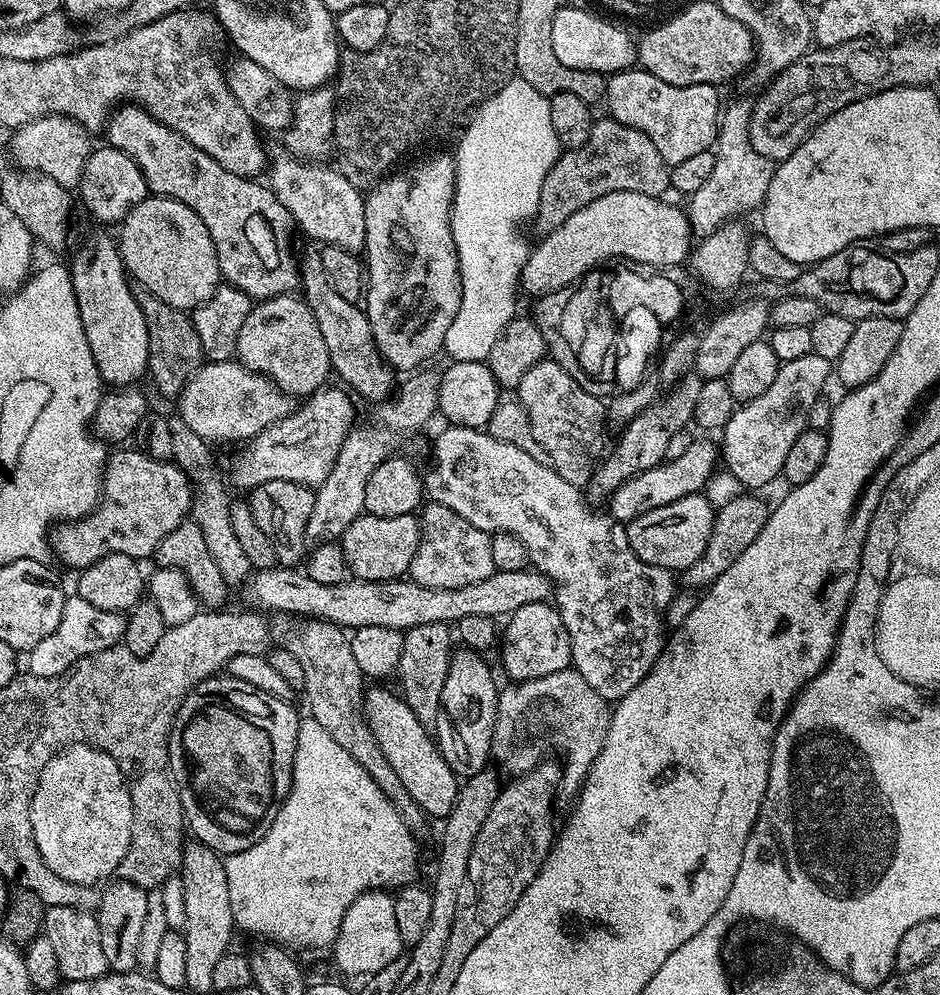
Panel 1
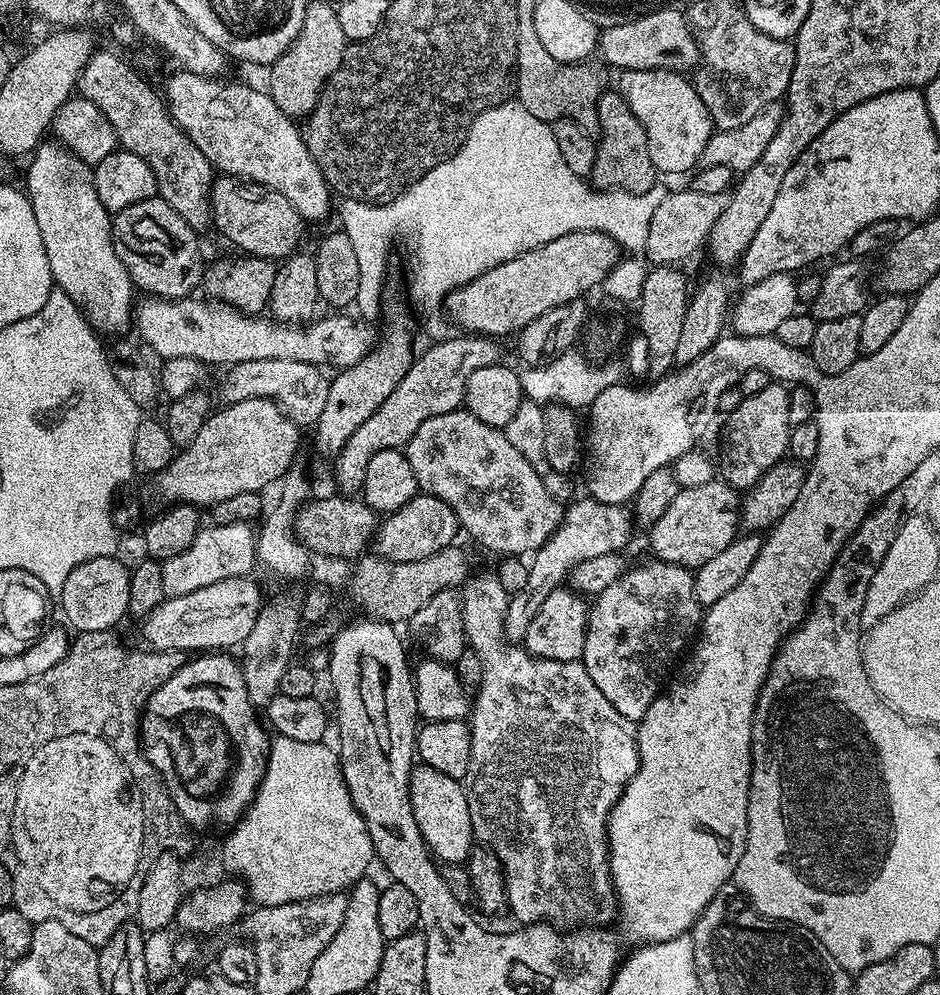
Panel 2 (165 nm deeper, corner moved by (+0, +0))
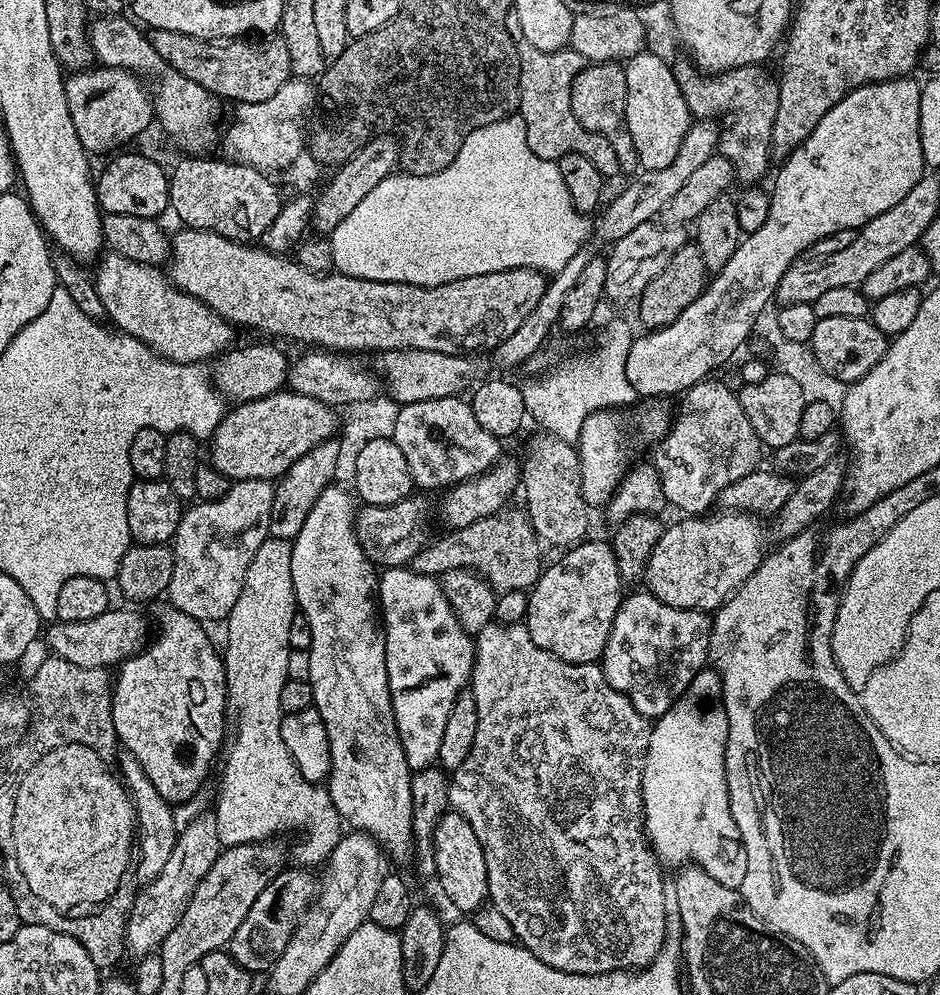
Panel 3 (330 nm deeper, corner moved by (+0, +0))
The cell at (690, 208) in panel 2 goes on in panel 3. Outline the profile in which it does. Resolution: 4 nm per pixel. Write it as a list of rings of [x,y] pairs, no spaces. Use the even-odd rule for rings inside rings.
[[[649,222],[638,226],[634,230],[630,230],[630,234],[620,237],[611,245],[612,253],[607,253],[606,259],[606,282],[604,295],[608,300],[632,300],[635,301],[642,294],[642,290],[646,290],[646,286],[655,276],[658,275],[666,266],[666,262],[670,262],[670,258],[674,258],[674,254],[678,254],[678,250],[686,243],[684,236],[685,229],[680,226],[667,226],[663,228],[660,222]]]

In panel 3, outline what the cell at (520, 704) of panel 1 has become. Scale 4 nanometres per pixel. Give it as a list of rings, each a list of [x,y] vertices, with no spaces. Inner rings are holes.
[[[493,622],[475,633],[476,640],[476,661],[472,664],[472,684],[470,690],[474,694],[478,702],[478,734],[474,734],[474,746],[470,746],[470,758],[466,758],[466,762],[462,762],[462,766],[454,769],[450,776],[448,785],[448,803],[451,811],[457,812],[462,818],[466,818],[466,822],[470,822],[474,834],[478,834],[478,842],[482,842],[482,854],[486,854],[486,874],[488,875],[488,900],[491,907],[502,910],[503,916],[510,922],[510,926],[514,926],[514,934],[516,940],[529,948],[539,960],[546,962],[546,966],[554,966],[554,970],[562,970],[570,974],[602,974],[603,972],[622,972],[625,970],[639,970],[651,964],[656,956],[665,947],[664,931],[668,928],[668,912],[670,916],[670,904],[664,901],[664,876],[662,865],[656,859],[655,852],[652,851],[652,845],[648,843],[648,833],[644,830],[644,799],[642,798],[642,778],[644,777],[644,763],[646,762],[646,750],[650,746],[650,734],[652,733],[652,724],[649,717],[638,714],[638,710],[634,710],[634,706],[630,702],[630,698],[626,698],[618,690],[614,690],[614,686],[610,686],[610,682],[606,680],[606,674],[603,667],[599,663],[594,664],[571,664],[562,658],[558,658],[554,654],[550,654],[546,650],[542,650],[542,646],[538,646],[530,638],[530,630],[527,623],[519,624],[502,624]]]

